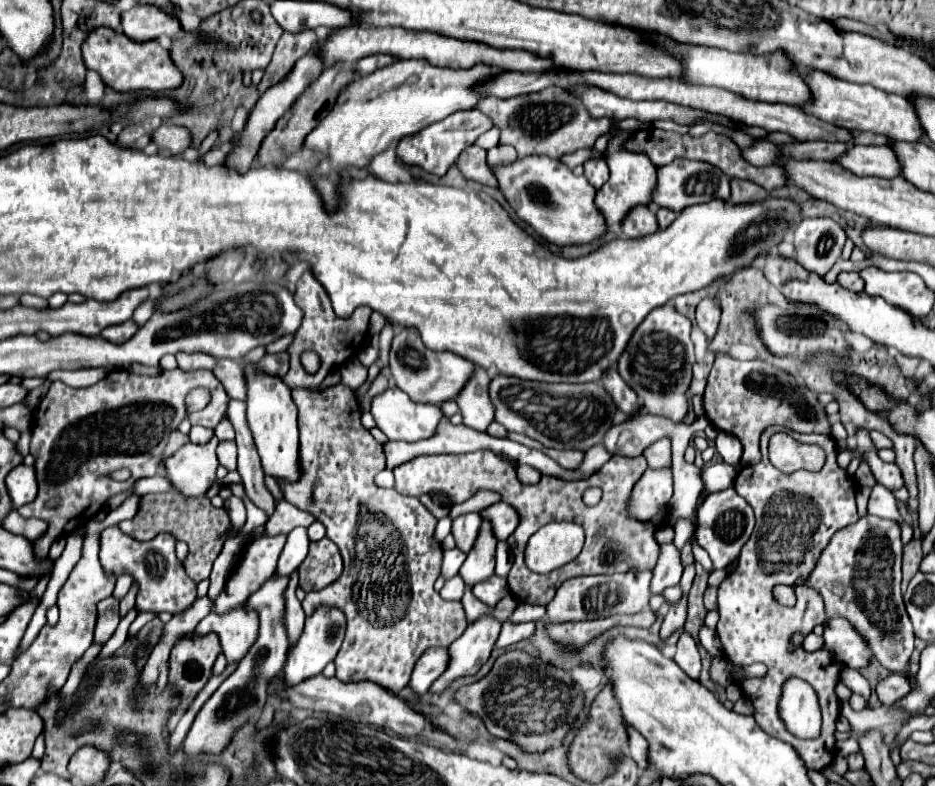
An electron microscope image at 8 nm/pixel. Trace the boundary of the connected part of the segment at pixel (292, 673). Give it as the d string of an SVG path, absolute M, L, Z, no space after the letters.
M317 608L313 616L305 620L305 630L299 638L299 642L293 646L291 654L287 656L285 664L285 684L287 688L293 688L295 684L301 684L303 680L309 680L323 672L323 668L335 658L345 634L345 616L337 608Z

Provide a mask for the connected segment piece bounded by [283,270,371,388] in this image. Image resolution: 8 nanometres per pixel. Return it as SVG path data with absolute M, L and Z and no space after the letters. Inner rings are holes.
M305 270L303 276L297 282L297 290L295 290L295 304L299 304L299 308L303 310L303 322L301 328L295 334L293 344L289 346L291 352L291 368L289 372L283 376L283 380L295 388L295 386L307 386L307 388L317 388L323 378L327 376L327 372L333 366L345 364L347 360L351 360L353 356L357 356L359 348L363 348L363 342L367 338L367 328L369 328L369 316L371 316L371 308L367 306L359 306L351 318L343 320L339 316L335 316L333 308L331 308L331 300L323 288L323 284L315 278L315 274L311 270ZM303 352L315 352L321 358L321 366L315 374L309 374L303 364L301 364L301 354Z

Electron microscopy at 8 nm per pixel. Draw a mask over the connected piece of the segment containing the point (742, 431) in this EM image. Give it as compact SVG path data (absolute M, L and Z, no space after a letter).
M727 354L717 356L713 370L709 374L709 382L705 388L705 412L707 412L707 418L711 420L711 424L715 428L729 432L729 434L735 434L741 440L741 444L743 444L741 464L743 466L753 466L761 460L759 445L761 432L771 424L783 424L783 426L799 430L799 432L815 432L815 434L827 432L827 434L831 434L829 420L823 412L823 404L819 404L817 394L811 392L805 384L797 384L791 374L785 374L779 370L775 370L775 372L753 370L753 362L741 362L737 358L727 356Z

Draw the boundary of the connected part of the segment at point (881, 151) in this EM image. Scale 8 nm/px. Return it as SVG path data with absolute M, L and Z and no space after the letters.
M851 146L843 156L835 158L835 162L857 176L899 176L899 162L887 146Z

